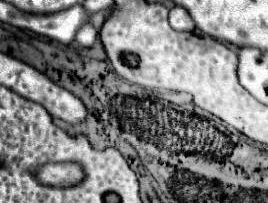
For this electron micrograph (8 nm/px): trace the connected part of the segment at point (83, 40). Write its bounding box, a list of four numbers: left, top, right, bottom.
[76,25,98,47]

